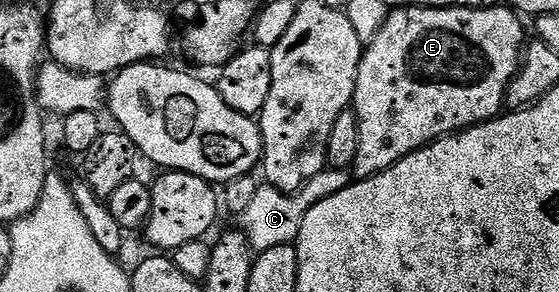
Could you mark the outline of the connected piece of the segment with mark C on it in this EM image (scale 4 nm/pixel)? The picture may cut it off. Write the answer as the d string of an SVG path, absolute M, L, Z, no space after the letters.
M326 167L311 182L307 182L298 192L280 192L275 185L265 182L255 190L255 198L247 206L245 212L240 213L240 227L249 240L249 246L254 253L271 250L271 246L293 244L299 234L299 226L303 226L303 218L307 218L307 210L311 206L319 206L323 198L331 198L331 194L339 194L349 184L354 183L355 177L348 168Z

